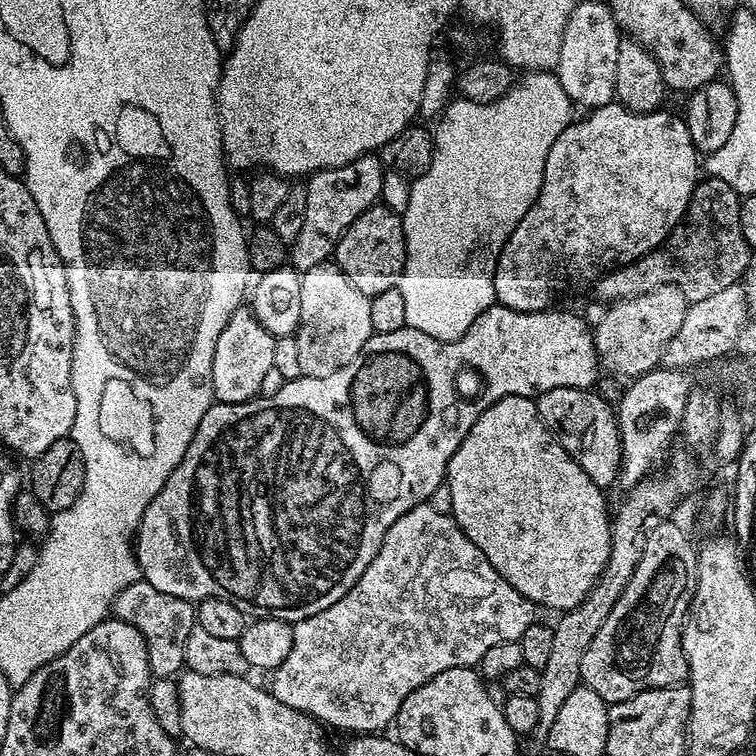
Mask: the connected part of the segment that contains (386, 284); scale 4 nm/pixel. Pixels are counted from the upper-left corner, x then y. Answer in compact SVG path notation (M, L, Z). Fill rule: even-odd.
M377 202L366 209L347 230L336 244L334 263L362 292L374 297L382 290L390 290L399 285L406 262L406 234L401 213L390 210L382 202Z

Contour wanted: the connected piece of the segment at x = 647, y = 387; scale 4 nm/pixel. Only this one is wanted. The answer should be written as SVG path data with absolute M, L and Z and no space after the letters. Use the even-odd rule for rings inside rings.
M657 366L652 371L635 377L629 383L632 385L625 390L624 397L616 408L624 459L620 463L619 483L625 484L625 489L632 489L639 480L649 475L653 471L652 463L655 460L663 461L669 455L668 447L671 446L672 439L677 439L688 395L694 391L694 384L688 375L687 371Z

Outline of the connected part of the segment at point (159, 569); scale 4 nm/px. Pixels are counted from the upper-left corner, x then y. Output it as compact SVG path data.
M494 303L494 304L492 304L492 305L490 305L490 306L489 306L489 307L488 307L488 308L487 308L487 310L485 310L485 311L484 311L484 312L483 312L483 313L482 313L482 314L478 314L478 318L477 318L477 319L476 319L476 321L475 321L475 322L474 322L474 326L470 326L470 330L466 330L466 334L465 334L465 335L464 335L464 336L463 336L463 338L462 338L462 339L461 339L461 340L450 340L450 341L447 341L447 342L445 342L445 341L443 341L443 340L435 340L435 339L434 339L434 338L430 338L430 334L422 334L422 330L414 330L414 329L413 329L413 328L409 328L409 327L407 327L407 326L406 326L406 327L405 327L405 328L403 328L403 329L402 329L402 330L394 330L394 331L393 331L393 332L391 332L391 333L390 333L390 334L382 334L382 333L381 333L381 332L377 332L377 333L375 333L375 334L374 334L374 335L372 335L372 336L371 336L371 338L369 338L369 340L368 340L368 341L367 341L367 342L366 342L366 344L365 344L365 345L364 345L364 346L362 346L362 348L361 348L361 352L360 352L360 353L358 353L358 354L357 354L357 356L356 356L356 357L354 357L354 359L353 359L353 360L352 360L352 361L350 361L350 363L349 363L349 364L348 364L348 365L346 365L346 366L345 366L345 367L344 367L344 368L340 368L340 369L338 369L338 370L335 370L335 371L334 371L334 374L329 374L329 375L327 375L327 376L325 376L325 377L324 377L324 378L312 378L312 377L308 377L308 376L304 376L304 375L303 375L303 376L300 376L300 377L299 377L299 378L297 378L297 380L286 380L286 381L284 381L284 385L283 385L283 386L282 386L282 390L278 390L278 394L270 394L270 395L269 395L269 396L260 396L260 397L259 397L259 398L257 398L257 399L255 399L255 400L247 400L247 401L246 401L246 403L244 403L244 404L222 404L222 403L219 403L219 402L213 402L213 404L212 404L212 405L211 405L211 406L210 406L210 410L206 410L206 414L202 414L202 422L198 422L198 430L197 430L197 431L196 431L196 433L195 433L195 434L194 434L194 438L193 438L193 439L192 439L192 441L191 441L191 442L190 442L190 446L189 446L189 447L188 447L188 449L187 449L187 450L186 450L186 454L185 454L185 455L184 455L184 460L183 460L183 461L182 461L182 463L181 463L181 464L180 464L180 465L178 465L178 467L177 467L177 468L175 468L175 469L174 469L174 471L173 471L173 472L172 472L172 473L171 473L171 474L170 474L170 478L169 478L169 479L168 479L168 480L167 480L167 482L165 482L165 483L164 483L164 489L163 489L163 490L161 490L161 492L159 492L159 494L157 494L157 496L156 496L156 497L154 497L154 499L153 499L153 500L152 500L152 501L151 501L151 502L150 502L150 506L149 506L149 507L148 507L148 509L146 509L146 510L145 510L145 511L144 511L144 516L143 516L143 517L142 517L142 518L141 518L141 519L140 519L140 527L139 527L139 528L138 528L138 529L137 529L137 531L136 531L136 534L135 534L135 537L134 537L134 551L135 551L135 554L136 554L136 560L137 560L137 561L139 561L139 563L140 563L140 575L141 575L141 577L143 577L143 579L146 579L146 580L148 580L148 581L149 581L149 582L150 582L150 586L154 586L154 587L155 587L155 588L157 588L157 589L158 589L158 590L162 590L162 594L174 594L174 598L182 598L182 599L183 599L183 600L190 600L190 601L193 601L193 602L199 602L199 601L201 601L201 600L205 600L205 598L207 598L207 597L208 597L208 596L209 596L209 597L210 597L210 598L222 598L222 599L223 599L223 600L225 600L225 601L226 601L226 602L230 602L230 603L231 603L231 604L232 604L232 605L234 605L234 606L238 606L238 610L242 610L242 611L243 611L243 612L244 612L244 614L245 614L245 616L247 616L247 617L249 617L249 618L263 618L263 617L265 617L265 616L272 616L272 617L274 617L274 619L276 619L276 620L286 620L286 621L289 621L289 622L295 622L295 621L298 621L298 620L305 620L305 619L306 619L306 618L310 618L310 617L311 617L311 616L313 616L313 615L314 615L314 614L322 614L322 610L330 610L330 606L334 606L334 602L338 602L338 598L342 598L342 597L343 597L343 596L344 596L344 595L345 595L345 594L347 594L347 592L348 592L348 591L349 591L349 590L350 590L350 586L354 586L354 582L358 582L358 578L362 578L362 574L363 574L363 573L364 573L364 571L365 571L365 570L366 570L366 566L370 566L370 562L374 562L374 554L378 554L378 550L379 550L379 549L380 549L380 547L381 547L381 546L382 546L382 542L383 542L383 541L384 541L384 535L385 535L385 534L386 534L386 533L388 533L388 531L389 531L389 530L390 530L390 526L394 526L394 522L398 522L398 518L402 518L402 514L406 514L406 513L407 513L407 512L409 512L409 511L410 511L410 509L412 509L412 508L413 508L413 507L414 507L414 506L418 506L418 505L419 505L419 504L423 504L423 503L425 503L425 502L428 502L428 501L429 501L429 500L430 500L430 498L431 498L431 495L432 495L432 494L434 494L434 490L437 490L437 488L438 488L438 486L439 486L439 485L440 485L440 484L442 484L442 483L445 483L445 480L446 480L446 477L447 477L447 475L448 475L448 463L449 463L449 462L450 462L450 458L454 458L454 450L458 450L458 446L459 446L459 445L460 445L460 443L461 443L461 442L462 442L462 438L466 438L466 434L470 434L470 426L474 426L474 422L478 422L478 418L479 418L479 417L480 417L480 416L481 416L481 415L482 415L482 413L484 413L484 412L485 412L485 411L486 411L486 410L487 410L487 409L488 409L488 408L489 408L489 407L490 407L490 406L494 406L494 402L498 402L498 401L499 401L499 400L501 400L501 399L502 399L502 398L506 398L506 397L507 397L507 396L527 396L527 397L529 397L529 398L532 398L532 397L535 397L535 396L536 396L536 395L537 395L537 394L539 394L539 393L542 393L542 392L549 392L549 391L550 391L550 390L554 390L554 389L555 389L555 388L561 388L561 387L562 387L562 386L570 386L570 387L571 387L571 388L587 388L587 389L591 389L591 388L592 388L592 387L593 387L593 385L595 385L595 384L592 384L592 383L594 383L594 382L595 382L595 380L596 380L596 379L598 379L598 378L599 378L599 376L602 376L602 369L601 369L601 367L600 367L600 360L599 360L599 358L597 358L597 356L596 356L596 342L595 342L595 339L594 339L594 332L593 332L593 329L592 329L592 328L591 328L591 327L590 327L590 324L587 324L587 322L586 322L586 321L584 321L584 320L583 320L583 318L582 318L582 317L580 317L580 316L575 316L575 314L574 314L574 313L572 313L572 312L556 312L556 311L557 311L557 310L545 310L545 311L543 311L543 312L515 312L515 311L514 311L514 310L510 310L510 309L509 309L509 308L508 308L508 307L507 307L507 306L505 306L505 304L498 304L498 303Z

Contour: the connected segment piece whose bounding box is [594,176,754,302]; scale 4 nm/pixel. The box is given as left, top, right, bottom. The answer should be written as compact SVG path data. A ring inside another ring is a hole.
M708 176L701 179L692 192L692 200L683 218L676 223L675 230L663 244L635 264L625 264L607 273L595 285L594 291L604 302L615 302L649 292L660 284L669 284L682 290L687 300L693 302L725 290L731 284L741 283L754 254L742 236L741 199L741 193L736 192L734 186L722 182L722 178Z

